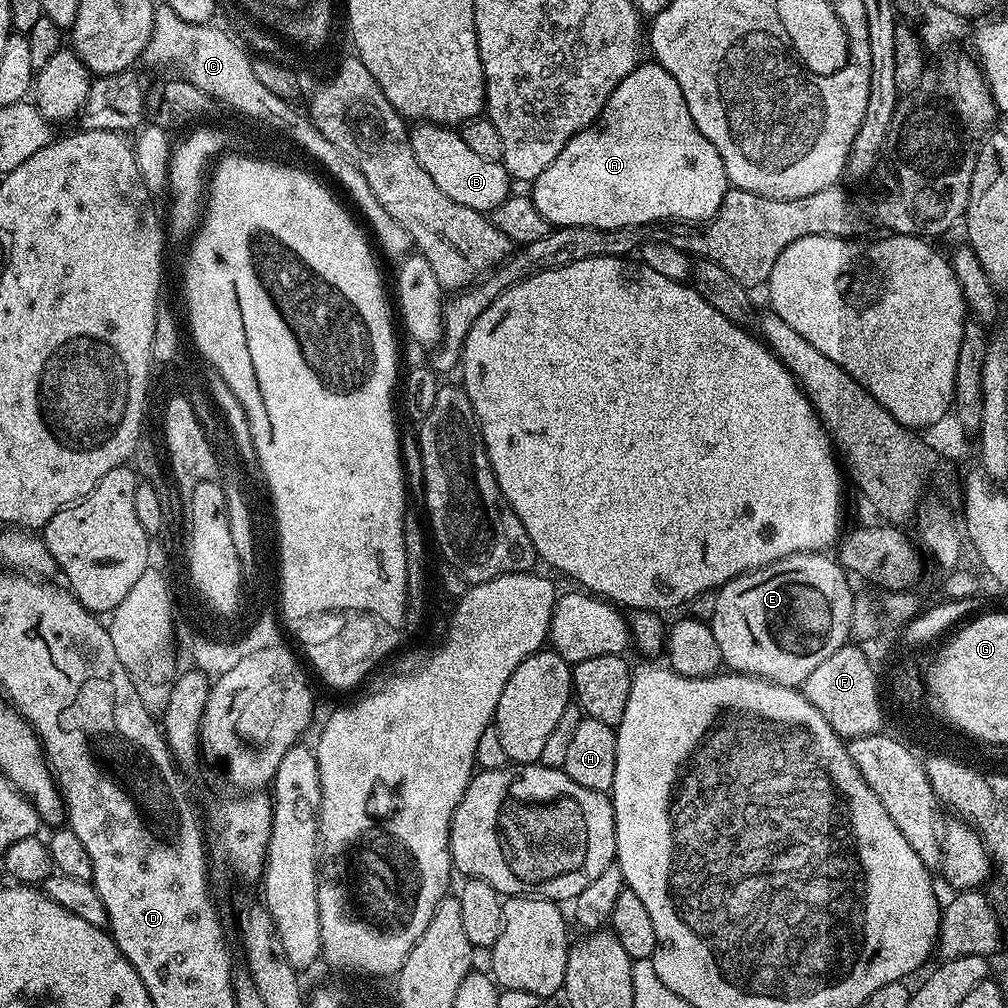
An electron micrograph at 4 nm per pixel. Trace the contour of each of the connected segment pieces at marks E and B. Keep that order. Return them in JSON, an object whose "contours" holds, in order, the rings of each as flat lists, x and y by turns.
{"contours":[[[799,552,726,582,716,592,716,605,710,621,724,664,741,676,757,676,787,688,799,689,806,678,810,678,810,673,830,658,830,654,849,643,854,591,848,580,849,573,831,555]],[[420,122,411,129,410,139,418,166,422,166,422,170,434,178,434,186,438,186,446,198,454,198,454,202,485,214,491,214,508,199,510,177,503,163,474,154,460,137,459,131,431,122]]]}

